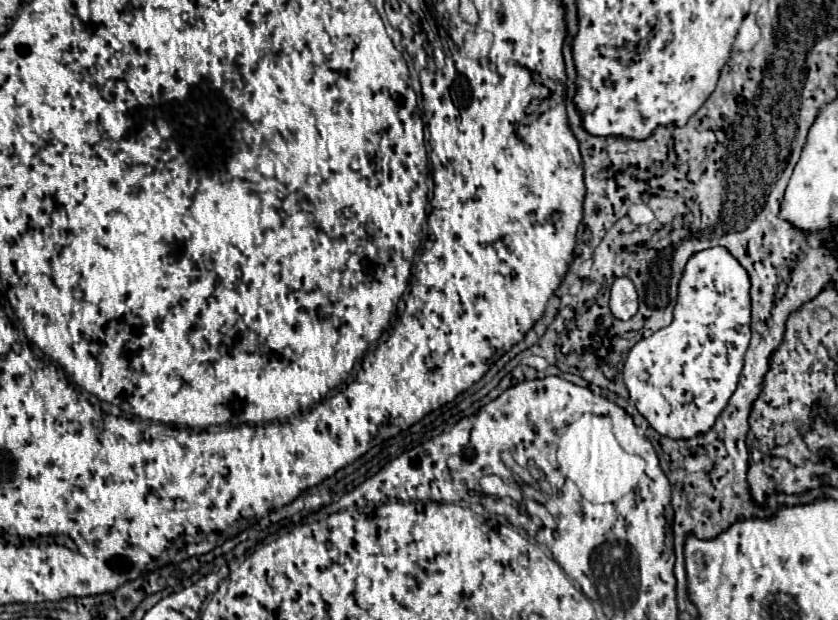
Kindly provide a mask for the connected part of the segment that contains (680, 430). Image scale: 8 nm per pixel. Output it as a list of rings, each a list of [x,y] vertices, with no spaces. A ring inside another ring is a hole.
[[[722,246],[700,250],[692,254],[684,266],[672,324],[666,326],[666,330],[658,330],[650,338],[640,340],[628,352],[624,366],[624,382],[628,386],[630,400],[636,404],[638,412],[650,422],[650,426],[662,436],[678,440],[708,432],[736,390],[748,344],[750,344],[748,272]]]

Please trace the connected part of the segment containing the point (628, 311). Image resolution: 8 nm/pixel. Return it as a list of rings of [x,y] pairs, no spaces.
[[[618,278],[612,286],[610,292],[610,310],[614,316],[626,318],[626,316],[634,316],[638,308],[638,296],[634,292],[632,280],[628,278]]]

